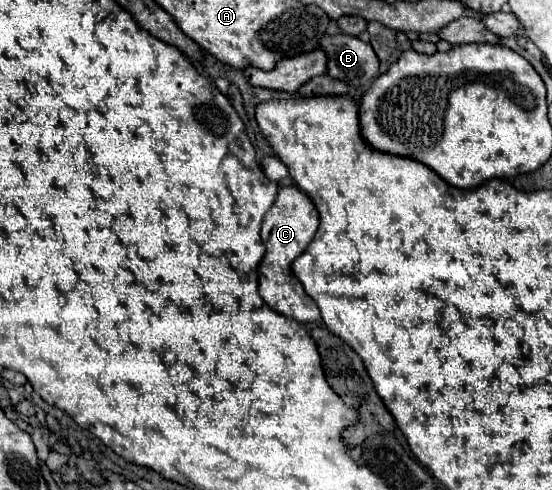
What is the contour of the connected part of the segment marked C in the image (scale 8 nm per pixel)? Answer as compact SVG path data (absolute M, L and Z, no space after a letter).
M280 186L276 202L266 212L262 224L262 242L266 246L266 254L258 266L260 296L272 310L288 318L296 318L298 322L320 320L320 310L316 302L304 292L304 286L292 272L292 262L306 250L316 230L318 230L318 212L312 198L298 186Z

